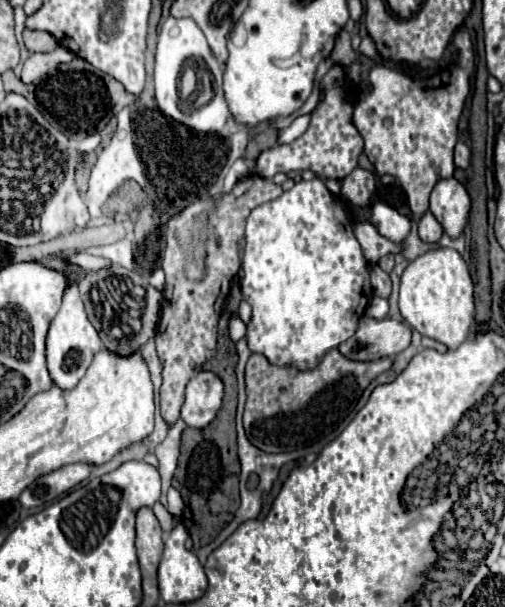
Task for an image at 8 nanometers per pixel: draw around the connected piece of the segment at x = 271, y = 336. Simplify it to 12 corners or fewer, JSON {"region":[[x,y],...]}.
{"region":[[321,179],[251,211],[249,351],[317,367],[373,297]]}

